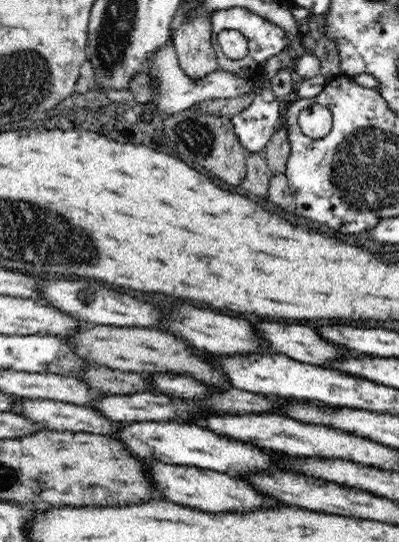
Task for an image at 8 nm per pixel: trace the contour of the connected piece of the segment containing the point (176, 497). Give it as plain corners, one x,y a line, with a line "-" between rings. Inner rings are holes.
148,461
150,475
154,485
166,495
166,499
174,503
182,503
186,507
196,507
202,511
224,513
224,511
256,511
264,507
280,507
278,501
258,493
250,483
230,477
218,471
204,471
198,467
178,467
178,465
164,465
156,461

